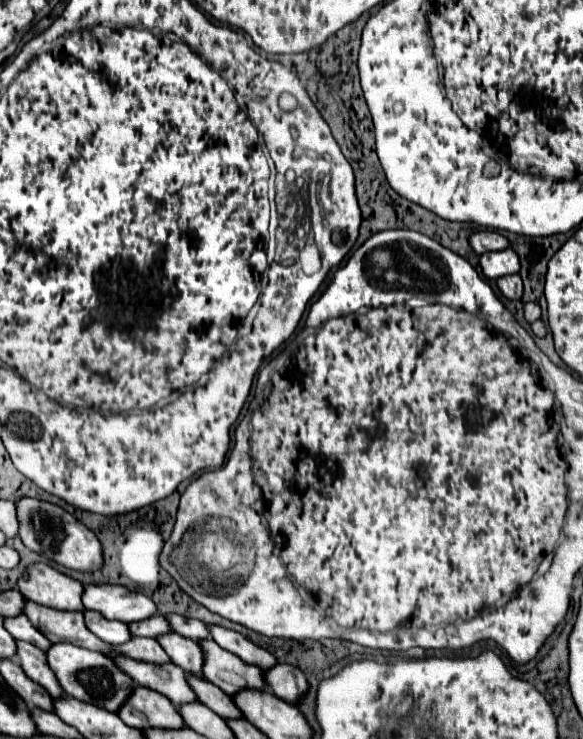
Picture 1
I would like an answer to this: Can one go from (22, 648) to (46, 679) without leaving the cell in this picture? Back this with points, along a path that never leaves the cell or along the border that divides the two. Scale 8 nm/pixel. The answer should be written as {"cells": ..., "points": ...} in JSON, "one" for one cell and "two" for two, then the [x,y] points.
{"cells":"one","points":[[27,658],[41,667]]}

